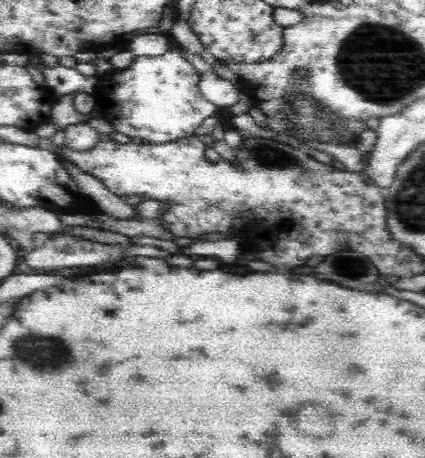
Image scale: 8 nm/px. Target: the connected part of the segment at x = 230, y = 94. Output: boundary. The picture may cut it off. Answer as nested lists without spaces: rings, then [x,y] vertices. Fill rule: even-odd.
[[[213,71],[201,75],[198,84],[201,94],[218,107],[224,109],[227,106],[237,104],[241,100],[241,89],[233,85],[231,81],[219,77]]]

